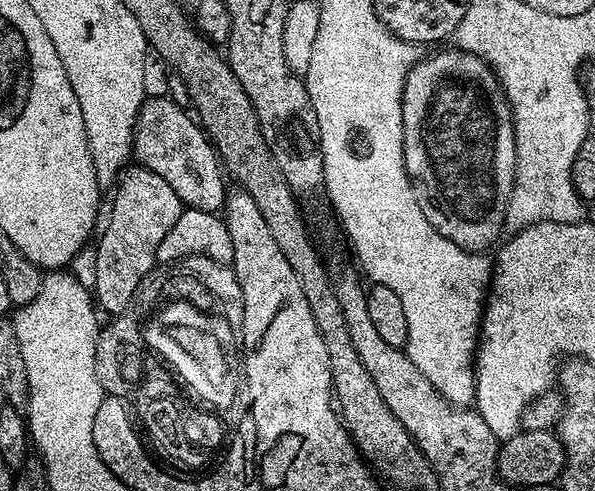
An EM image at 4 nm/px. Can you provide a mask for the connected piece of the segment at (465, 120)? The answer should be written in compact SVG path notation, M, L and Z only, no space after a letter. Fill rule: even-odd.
M451 50L421 59L408 72L402 94L404 165L414 198L426 214L426 222L450 242L468 252L484 252L501 239L504 215L516 177L516 135L512 108L495 72L474 54Z

